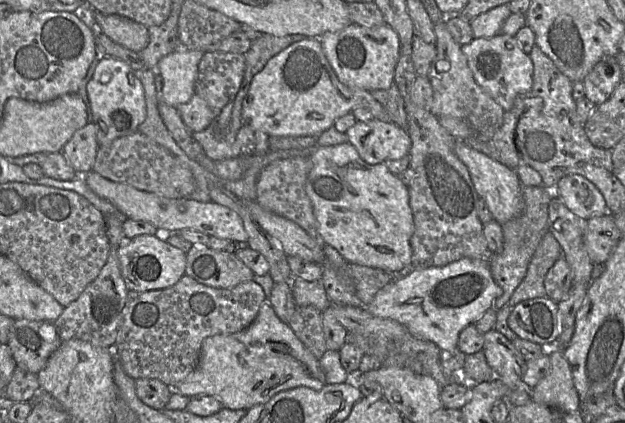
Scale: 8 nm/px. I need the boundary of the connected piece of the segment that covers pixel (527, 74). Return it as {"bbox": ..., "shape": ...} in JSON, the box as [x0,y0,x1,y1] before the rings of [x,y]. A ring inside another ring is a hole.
{"bbox":[461,34,533,112],"shape":[[[499,34],[491,38],[475,38],[463,45],[461,51],[476,82],[499,103],[506,112],[515,98],[531,90],[533,86],[533,63],[530,56],[518,46],[515,37]]]}

